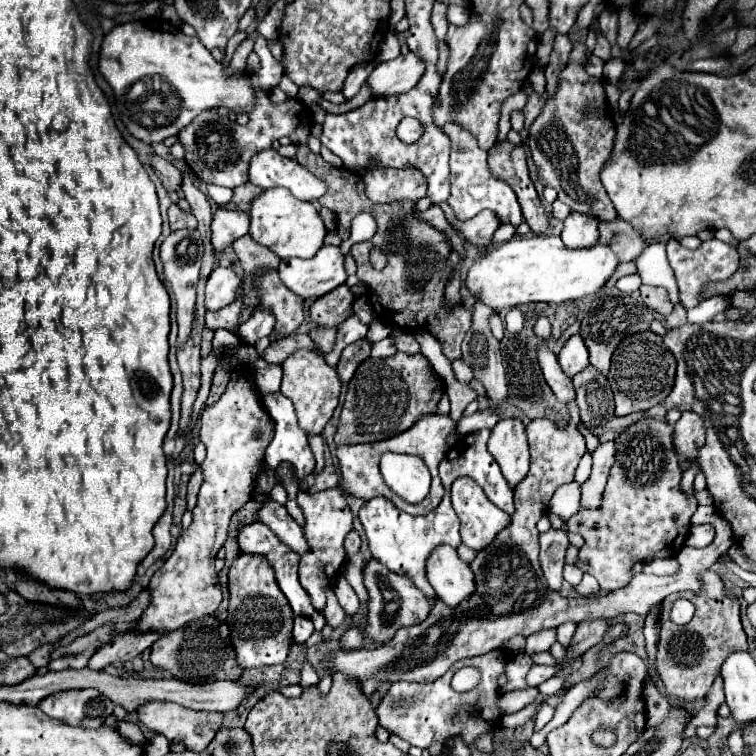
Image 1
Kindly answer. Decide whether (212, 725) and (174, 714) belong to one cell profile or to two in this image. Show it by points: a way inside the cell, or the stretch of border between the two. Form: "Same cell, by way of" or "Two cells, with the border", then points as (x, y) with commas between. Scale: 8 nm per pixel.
Same cell, by way of (193, 719)

